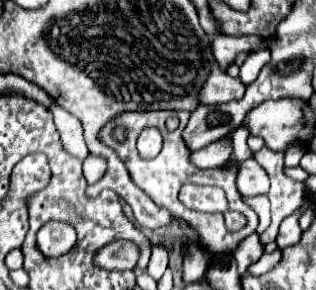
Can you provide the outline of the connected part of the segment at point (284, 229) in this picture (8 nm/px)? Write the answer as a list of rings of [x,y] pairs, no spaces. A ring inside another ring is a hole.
[[[292,214],[288,216],[282,224],[280,224],[280,232],[278,232],[278,238],[276,238],[276,244],[280,248],[286,248],[286,246],[292,246],[300,240],[300,226],[298,226],[298,214]]]

